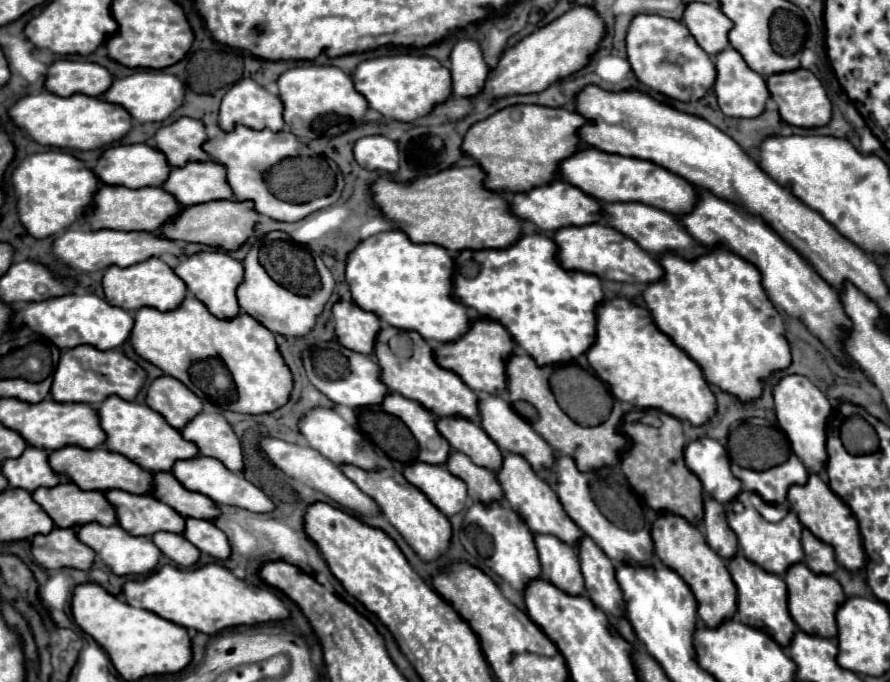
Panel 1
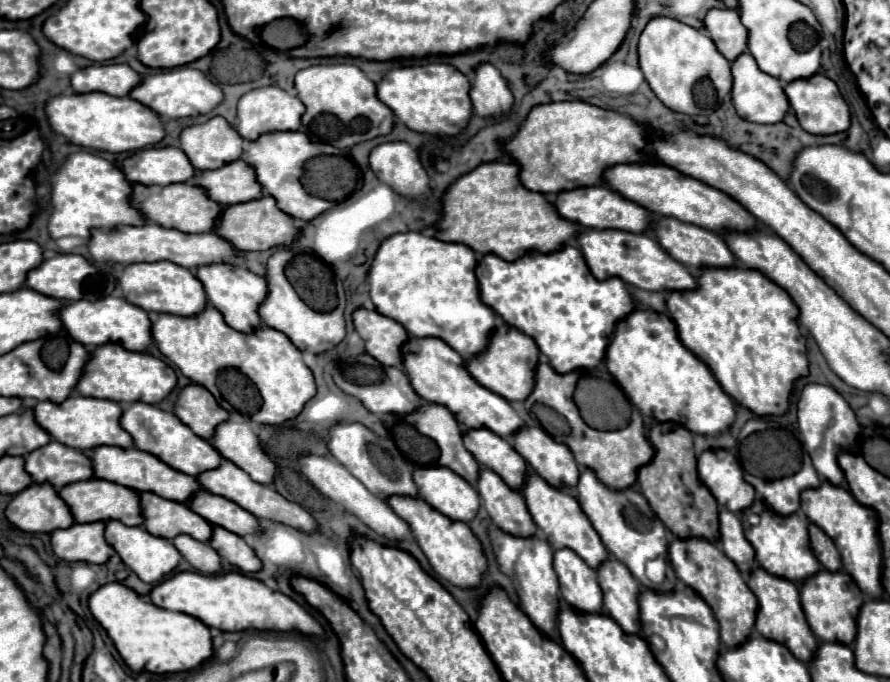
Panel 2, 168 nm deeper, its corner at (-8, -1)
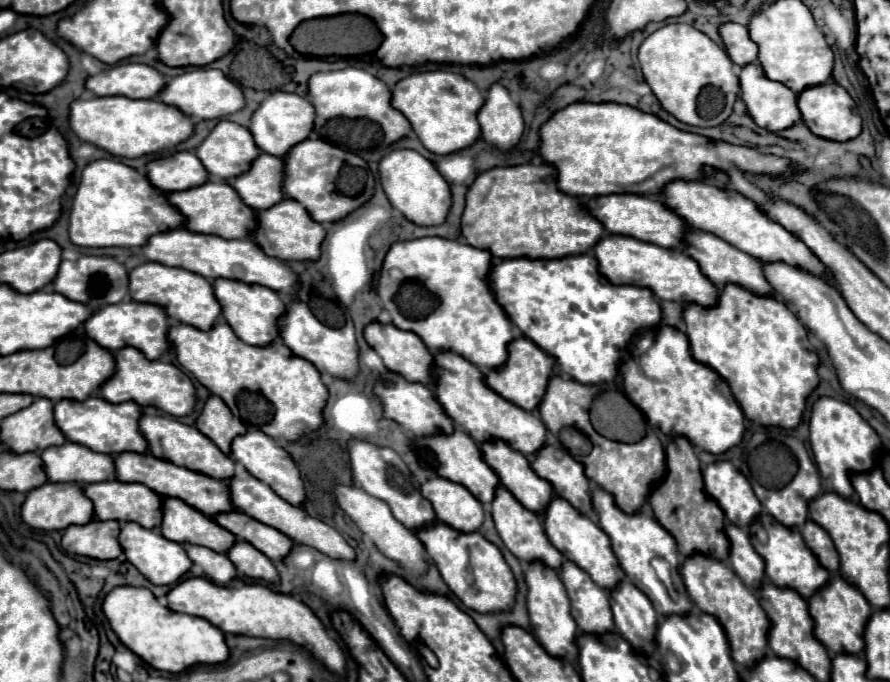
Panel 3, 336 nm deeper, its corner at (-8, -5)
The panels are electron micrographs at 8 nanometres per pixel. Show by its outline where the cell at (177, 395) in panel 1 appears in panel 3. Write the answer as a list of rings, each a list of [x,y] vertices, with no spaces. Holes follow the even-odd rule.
[[[211,396],[205,402],[203,412],[197,418],[197,428],[209,436],[225,454],[231,454],[233,438],[247,432],[247,426],[237,416],[233,416],[227,404],[217,396]]]

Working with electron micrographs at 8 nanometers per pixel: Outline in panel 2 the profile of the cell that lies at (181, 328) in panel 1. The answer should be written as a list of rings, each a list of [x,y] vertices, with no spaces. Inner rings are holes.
[[[207,306],[203,312],[187,318],[173,314],[159,314],[151,326],[151,334],[159,352],[165,358],[169,358],[181,370],[183,376],[187,376],[191,382],[199,386],[209,388],[211,392],[217,392],[215,390],[217,372],[221,368],[231,368],[229,372],[219,374],[217,378],[219,392],[243,416],[253,414],[251,420],[259,424],[281,424],[285,420],[291,420],[301,412],[305,402],[315,396],[315,380],[311,370],[305,366],[301,352],[283,332],[277,332],[275,328],[259,326],[249,334],[237,332],[225,324],[221,312],[217,312],[213,306]]]

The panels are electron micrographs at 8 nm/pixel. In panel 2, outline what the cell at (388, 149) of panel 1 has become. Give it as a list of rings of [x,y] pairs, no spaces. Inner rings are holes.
[[[385,142],[371,150],[369,166],[397,194],[417,198],[429,194],[429,178],[407,142]]]

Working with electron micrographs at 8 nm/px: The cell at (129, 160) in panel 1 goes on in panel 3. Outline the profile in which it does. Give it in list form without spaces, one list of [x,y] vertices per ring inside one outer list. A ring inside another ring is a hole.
[[[175,152],[147,164],[147,176],[161,192],[181,192],[197,188],[209,180],[209,172],[193,152]]]

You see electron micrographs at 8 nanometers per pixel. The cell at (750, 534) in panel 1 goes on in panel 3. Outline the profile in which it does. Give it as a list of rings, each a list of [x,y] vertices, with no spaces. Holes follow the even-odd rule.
[[[773,518],[763,520],[763,526],[765,526],[767,536],[769,536],[767,544],[761,544],[761,542],[757,540],[757,536],[751,536],[751,540],[753,540],[755,550],[757,550],[757,552],[763,556],[763,560],[765,560],[765,574],[767,574],[767,578],[769,578],[775,586],[779,586],[779,588],[791,588],[791,590],[799,592],[799,594],[807,600],[807,598],[811,598],[819,588],[823,588],[823,586],[829,582],[831,574],[829,574],[825,568],[821,568],[817,556],[813,556],[813,552],[809,552],[809,548],[807,548],[805,542],[801,540],[801,534],[799,534],[797,528],[785,528],[781,522],[777,522],[777,520],[773,520]]]

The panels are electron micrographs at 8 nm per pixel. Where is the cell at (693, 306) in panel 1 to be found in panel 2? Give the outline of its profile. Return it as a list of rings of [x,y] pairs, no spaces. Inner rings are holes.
[[[741,266],[703,268],[693,290],[673,290],[667,296],[667,310],[677,326],[683,346],[711,368],[713,376],[731,398],[759,416],[787,412],[793,382],[809,372],[809,362],[805,342],[799,342],[797,306],[789,300],[789,294],[783,288],[773,284],[759,270]]]

